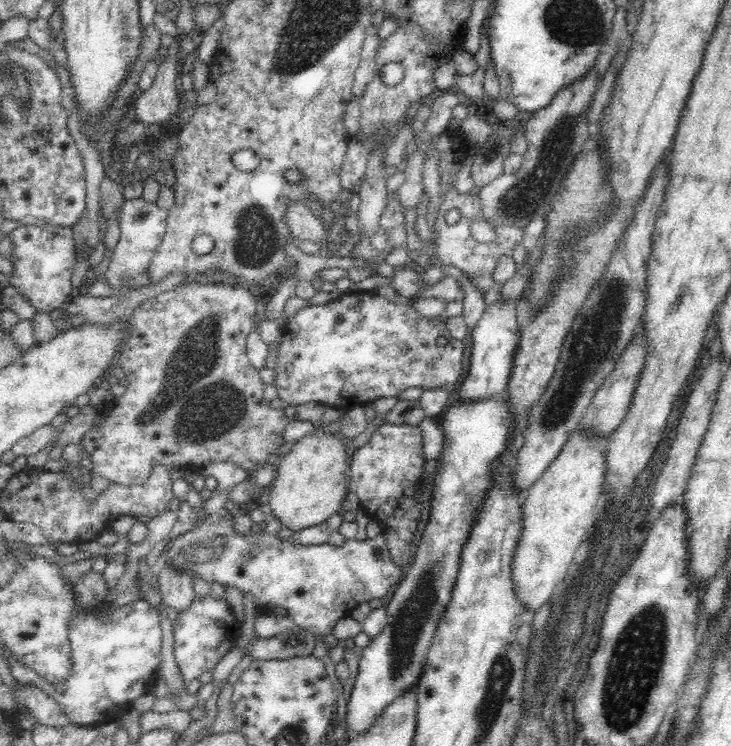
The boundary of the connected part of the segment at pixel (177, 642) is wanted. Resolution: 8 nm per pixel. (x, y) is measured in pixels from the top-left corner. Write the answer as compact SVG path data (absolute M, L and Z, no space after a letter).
M210 593L203 598L194 598L188 610L178 612L173 622L173 655L177 662L180 676L186 683L199 678L204 671L214 670L240 637L241 624L236 620L228 603L224 599L216 599Z

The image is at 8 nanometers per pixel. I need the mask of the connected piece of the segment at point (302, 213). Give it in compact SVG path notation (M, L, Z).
M290 202L288 210L284 214L284 219L290 227L290 232L297 241L309 240L317 242L324 248L329 244L331 239L327 236L326 228L322 225L322 221L312 213L312 210L306 206L304 202Z

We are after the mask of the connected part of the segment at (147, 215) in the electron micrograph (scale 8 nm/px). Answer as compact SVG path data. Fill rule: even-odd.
M142 197L126 199L119 212L119 227L121 228L120 239L113 250L109 267L101 278L121 294L130 289L128 282L149 266L150 259L154 256L166 232L167 210L158 207L156 203L144 201Z

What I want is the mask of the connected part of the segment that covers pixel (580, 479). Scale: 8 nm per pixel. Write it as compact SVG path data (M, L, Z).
M640 325L622 358L616 362L616 368L596 391L578 429L568 437L560 454L524 495L521 503L522 527L512 558L511 573L516 597L530 611L536 612L556 594L597 519L606 472L604 448L608 436L620 426L628 413L644 369L646 346L644 327Z

